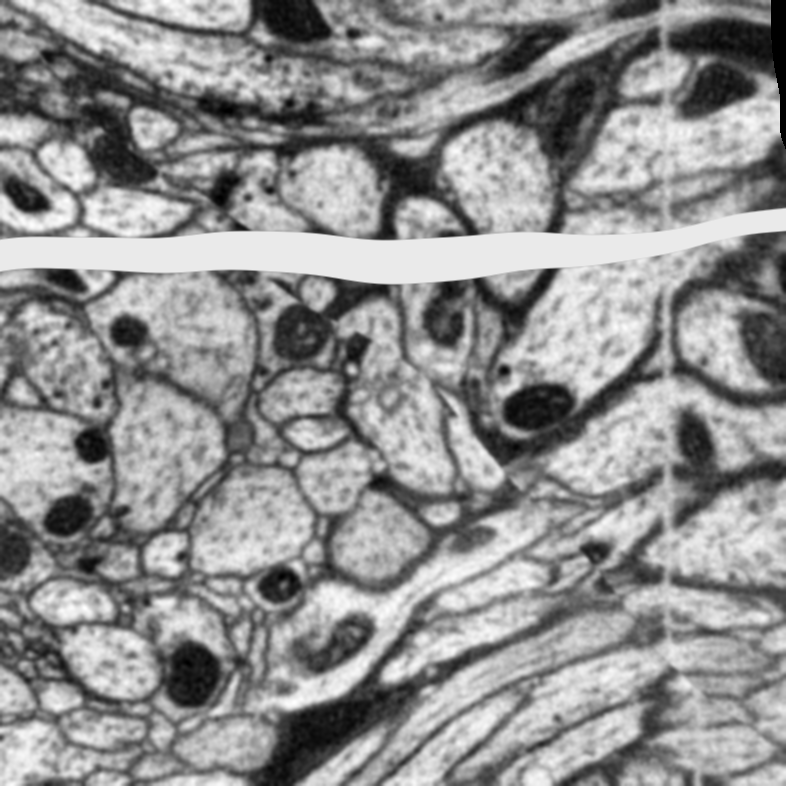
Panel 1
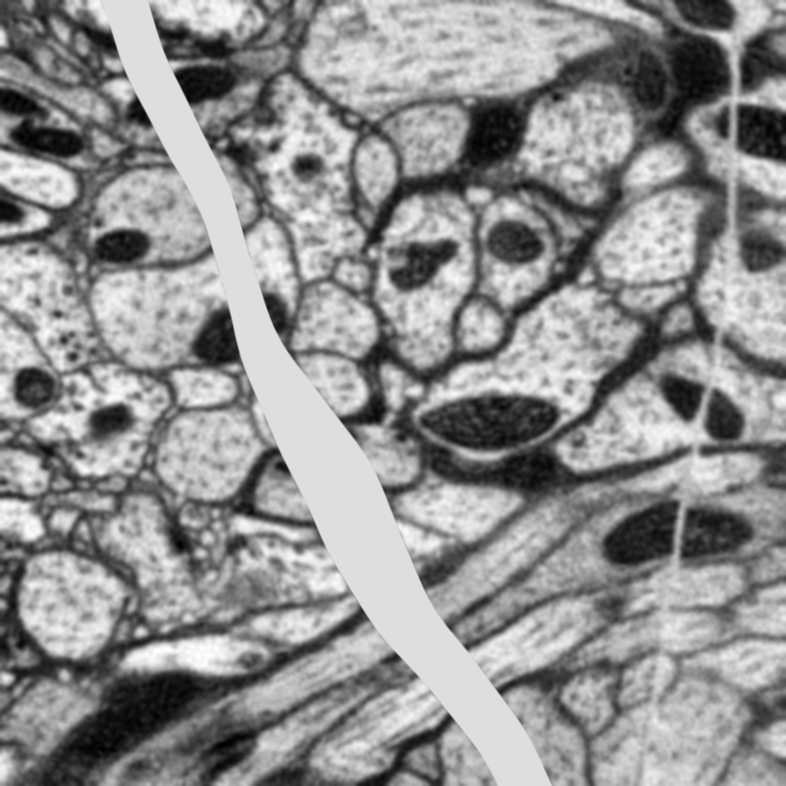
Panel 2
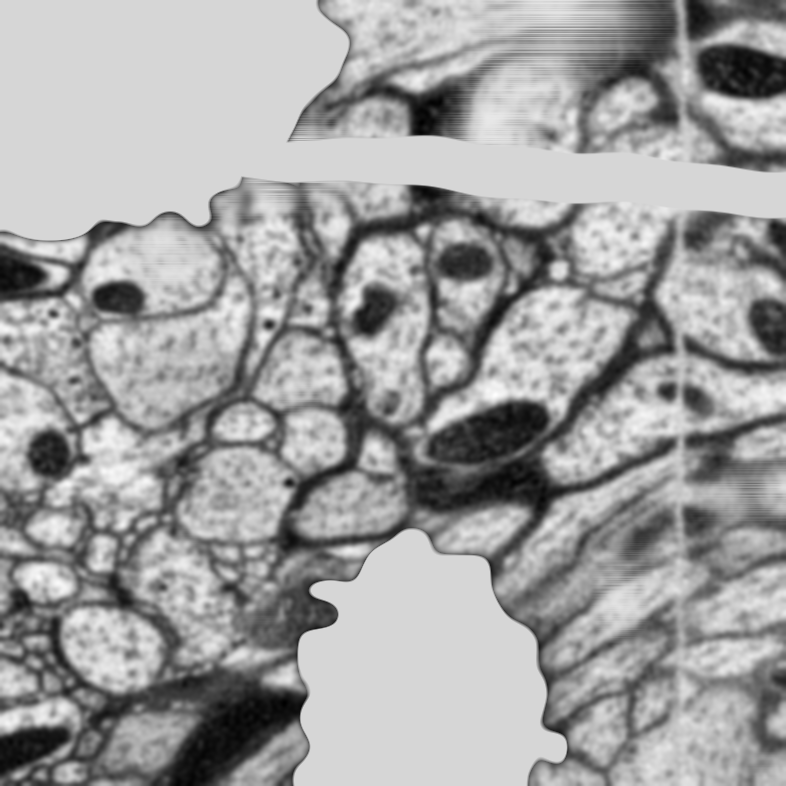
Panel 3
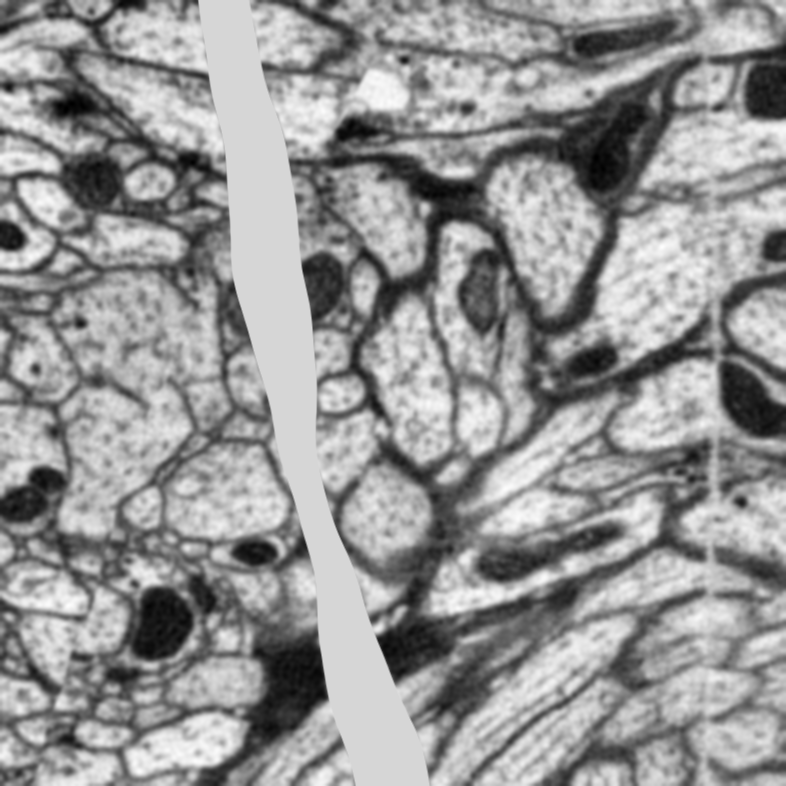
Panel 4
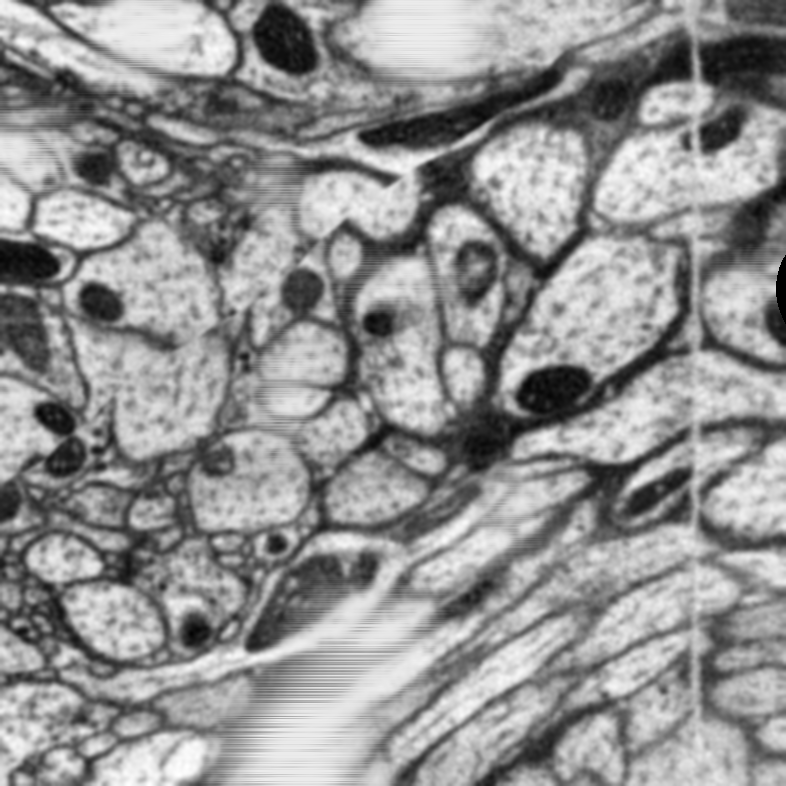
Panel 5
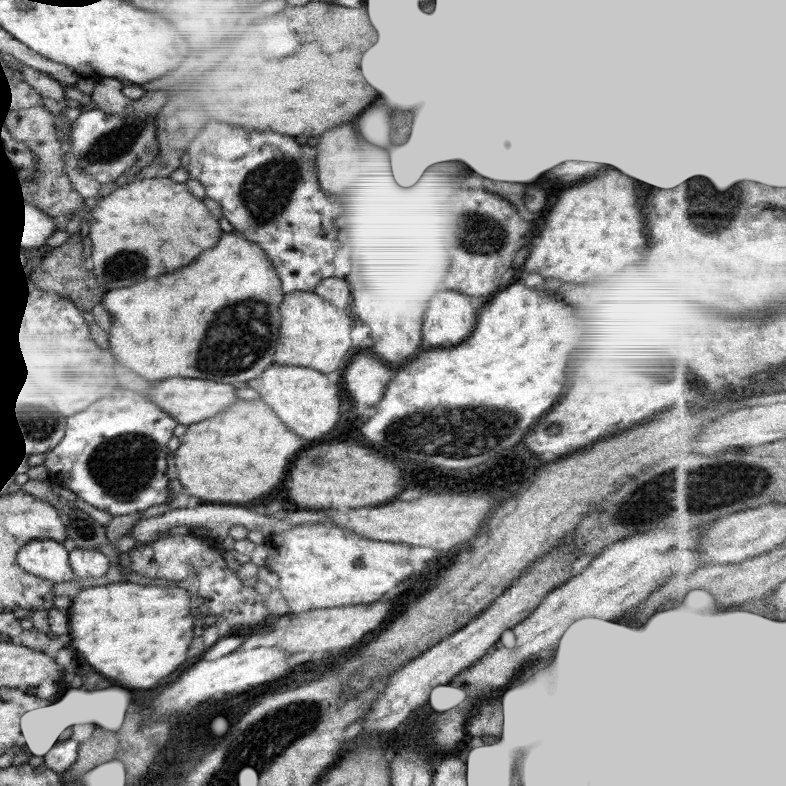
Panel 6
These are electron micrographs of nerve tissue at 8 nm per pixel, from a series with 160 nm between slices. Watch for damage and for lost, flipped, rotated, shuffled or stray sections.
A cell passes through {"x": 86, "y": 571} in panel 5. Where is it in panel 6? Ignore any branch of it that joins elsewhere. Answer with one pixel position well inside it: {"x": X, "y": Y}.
{"x": 47, "y": 559}

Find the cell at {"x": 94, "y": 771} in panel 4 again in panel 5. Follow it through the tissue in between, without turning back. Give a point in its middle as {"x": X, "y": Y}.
{"x": 62, "y": 768}

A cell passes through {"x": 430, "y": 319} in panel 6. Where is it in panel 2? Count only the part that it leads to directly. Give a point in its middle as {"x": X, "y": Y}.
{"x": 481, "y": 329}

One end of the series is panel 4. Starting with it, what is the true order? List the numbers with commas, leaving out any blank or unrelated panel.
4, 1, 5, 3, 2, 6

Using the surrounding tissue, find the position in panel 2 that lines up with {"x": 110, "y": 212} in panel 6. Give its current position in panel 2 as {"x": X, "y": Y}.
{"x": 119, "y": 184}

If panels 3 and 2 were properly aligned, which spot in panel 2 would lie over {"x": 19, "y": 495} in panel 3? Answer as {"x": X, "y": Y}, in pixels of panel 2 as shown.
{"x": 4, "y": 433}

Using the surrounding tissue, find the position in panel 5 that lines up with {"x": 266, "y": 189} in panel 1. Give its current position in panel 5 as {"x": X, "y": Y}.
{"x": 268, "y": 229}

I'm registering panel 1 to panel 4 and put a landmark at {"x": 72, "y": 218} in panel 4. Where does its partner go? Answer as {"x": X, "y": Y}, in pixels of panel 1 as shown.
{"x": 107, "y": 195}

